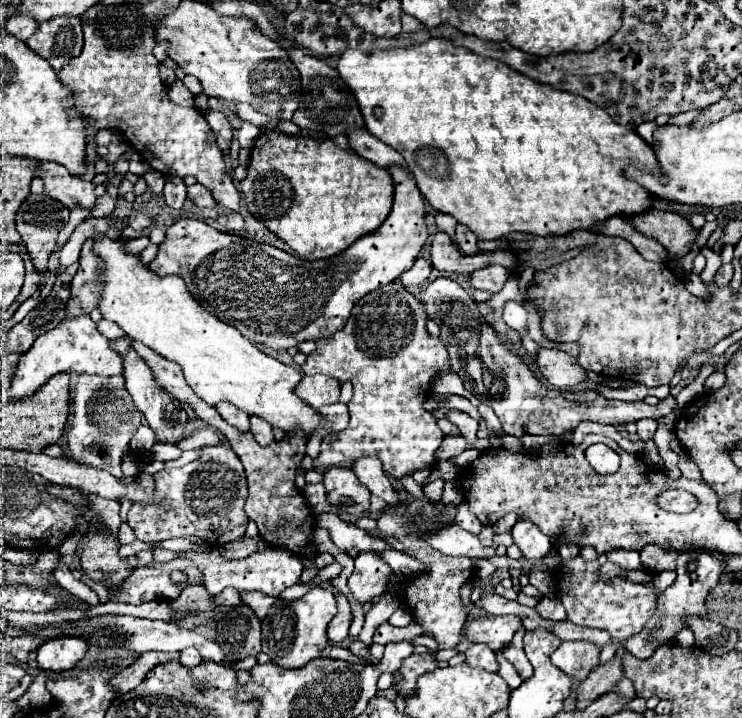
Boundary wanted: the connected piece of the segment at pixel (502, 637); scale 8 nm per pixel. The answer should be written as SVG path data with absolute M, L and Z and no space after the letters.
M479 616L467 622L463 632L469 642L487 644L493 652L497 652L511 642L519 628L521 620L517 616Z

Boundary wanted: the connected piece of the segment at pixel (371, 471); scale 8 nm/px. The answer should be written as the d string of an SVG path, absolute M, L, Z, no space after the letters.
M359 458L353 462L353 472L357 478L369 488L371 494L383 498L389 506L397 506L401 502L399 494L391 486L387 474L383 472L383 466L377 458Z

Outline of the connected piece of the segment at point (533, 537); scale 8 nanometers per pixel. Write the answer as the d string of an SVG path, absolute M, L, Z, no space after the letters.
M519 520L513 526L511 536L513 536L513 542L521 548L523 558L527 558L529 562L537 562L537 560L545 558L551 550L549 538L533 522Z

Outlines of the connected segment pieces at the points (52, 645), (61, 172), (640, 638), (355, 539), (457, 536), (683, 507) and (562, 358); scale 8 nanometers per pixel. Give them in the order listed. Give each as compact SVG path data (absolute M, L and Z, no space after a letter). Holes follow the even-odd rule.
M53 638L37 648L37 664L45 672L65 672L83 660L87 648L89 644L79 638Z
M37 162L35 176L43 180L45 196L61 202L67 208L73 208L75 204L81 204L83 208L95 206L95 184L81 180L77 176L71 176L61 164L55 162Z
M693 550L681 553L676 560L675 571L677 577L675 582L673 582L673 586L669 586L665 592L659 594L659 598L657 598L657 610L655 610L653 618L649 620L649 624L637 636L627 638L623 642L623 648L627 652L631 652L639 660L649 660L649 656L653 656L653 652L655 652L657 646L671 642L677 636L677 632L681 632L685 628L685 624L683 624L685 616L697 616L697 618L705 616L705 600L709 592L719 582L723 566L725 566L723 562L725 560L719 560L719 558L711 556L709 552L697 552L697 550ZM653 626L657 628L657 632L655 632L655 640L649 642L647 640L647 632Z
M319 514L317 524L329 530L333 544L341 550L349 550L353 546L359 550L375 550L375 552L391 550L391 544L387 544L381 538L373 538L367 530L361 530L349 522L343 522L337 514Z
M457 524L441 528L429 536L429 544L447 556L467 556L467 558L493 558L495 548L483 548L479 538Z
M669 490L665 500L663 500L663 494L657 498L657 504L669 512L689 512L697 506L697 500L695 500L695 496L683 492L683 490Z
M541 348L537 366L541 370L541 376L557 390L569 390L587 380L587 372L579 366L577 358L555 348L553 350Z

